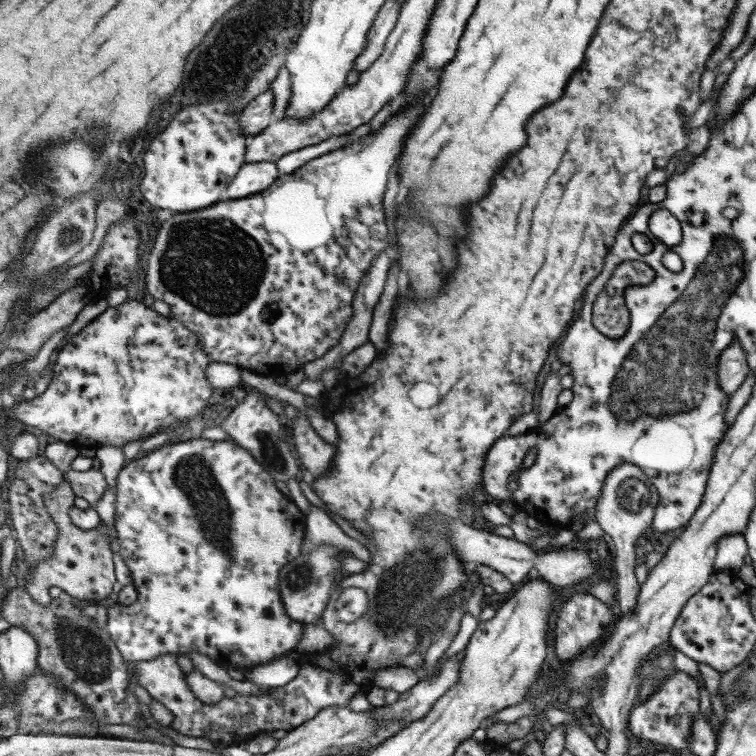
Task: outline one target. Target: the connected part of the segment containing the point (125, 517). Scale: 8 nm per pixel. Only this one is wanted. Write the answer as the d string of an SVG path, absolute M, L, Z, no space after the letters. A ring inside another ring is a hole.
M199 438L184 442L176 441L174 444L167 444L156 451L141 455L124 467L115 493L118 498L117 528L122 546L120 553L133 574L139 598L131 605L114 604L107 611L109 617L107 630L116 640L127 661L155 661L164 654L196 650L227 669L246 670L254 666L270 664L276 661L276 658L287 656L288 652L296 650L302 644L307 623L288 616L283 599L282 577L284 570L296 561L304 550L308 516L298 508L296 502L280 492L276 482L275 475L252 454L252 451L240 446L234 440L214 441Z

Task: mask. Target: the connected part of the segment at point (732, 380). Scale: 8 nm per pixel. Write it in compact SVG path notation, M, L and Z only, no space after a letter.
M733 340L726 350L722 350L722 354L717 360L716 379L718 379L718 385L726 391L728 396L731 396L746 380L748 372L749 364L746 360L746 351L740 345L740 341Z

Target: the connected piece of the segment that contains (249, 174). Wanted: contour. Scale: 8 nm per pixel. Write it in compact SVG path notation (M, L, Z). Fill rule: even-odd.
M276 162L248 163L228 189L227 199L248 198L276 184L282 171Z

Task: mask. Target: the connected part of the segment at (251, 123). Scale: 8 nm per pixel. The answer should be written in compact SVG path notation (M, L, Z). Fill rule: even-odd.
M272 90L259 95L248 103L240 113L240 124L244 126L246 134L253 138L267 129L274 121L274 109L276 109L276 96Z

